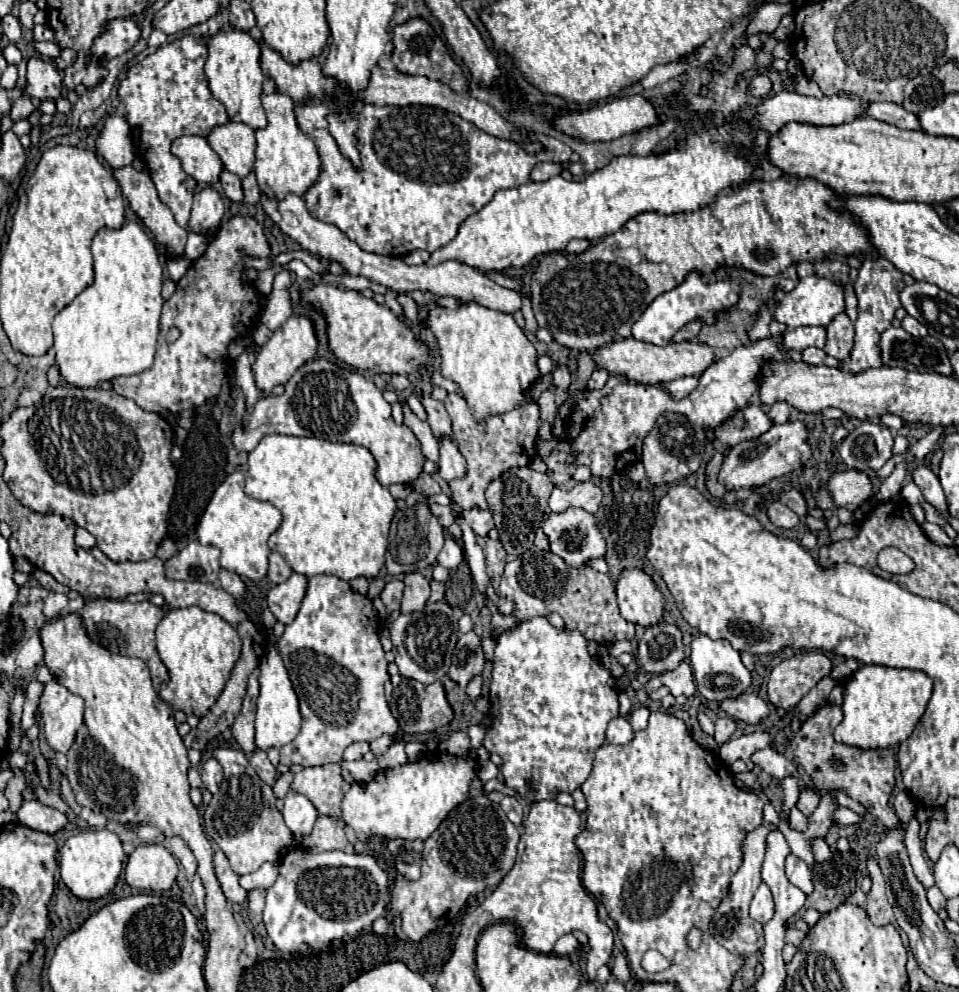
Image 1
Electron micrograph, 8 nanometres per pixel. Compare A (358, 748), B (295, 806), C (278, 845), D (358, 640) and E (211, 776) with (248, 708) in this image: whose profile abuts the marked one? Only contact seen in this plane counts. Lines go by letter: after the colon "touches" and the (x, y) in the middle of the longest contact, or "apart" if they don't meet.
A: apart
B: apart
C: touches (242, 751)
D: apart
E: apart

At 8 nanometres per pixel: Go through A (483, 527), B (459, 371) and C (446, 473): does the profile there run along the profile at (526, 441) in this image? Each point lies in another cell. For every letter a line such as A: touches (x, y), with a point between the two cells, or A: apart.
A: touches (473, 508)
B: touches (491, 415)
C: touches (464, 459)

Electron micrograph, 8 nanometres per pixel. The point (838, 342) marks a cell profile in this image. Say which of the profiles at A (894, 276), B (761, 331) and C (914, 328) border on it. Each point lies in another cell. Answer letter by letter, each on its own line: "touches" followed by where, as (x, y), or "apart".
A: touches (853, 343)
B: apart
C: apart

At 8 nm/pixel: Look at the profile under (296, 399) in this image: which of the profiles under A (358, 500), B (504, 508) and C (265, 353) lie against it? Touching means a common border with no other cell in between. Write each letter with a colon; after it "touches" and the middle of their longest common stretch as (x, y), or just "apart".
A: touches (329, 441)
B: apart
C: touches (298, 369)

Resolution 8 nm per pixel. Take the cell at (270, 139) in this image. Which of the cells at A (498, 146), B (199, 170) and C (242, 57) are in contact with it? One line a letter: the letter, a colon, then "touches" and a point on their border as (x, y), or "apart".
A: touches (314, 143)
B: apart
C: touches (264, 113)

